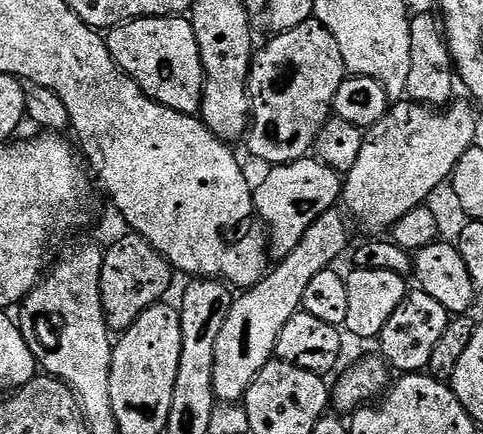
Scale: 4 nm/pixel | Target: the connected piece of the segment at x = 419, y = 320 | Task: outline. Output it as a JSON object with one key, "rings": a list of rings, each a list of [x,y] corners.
{"rings":[[[417,287],[411,288],[400,307],[392,311],[392,319],[384,323],[384,331],[380,338],[381,357],[391,370],[402,375],[429,370],[432,351],[436,348],[437,341],[443,337],[444,327],[448,327],[451,316],[447,309],[436,303],[436,299],[432,299],[432,295]]]}

